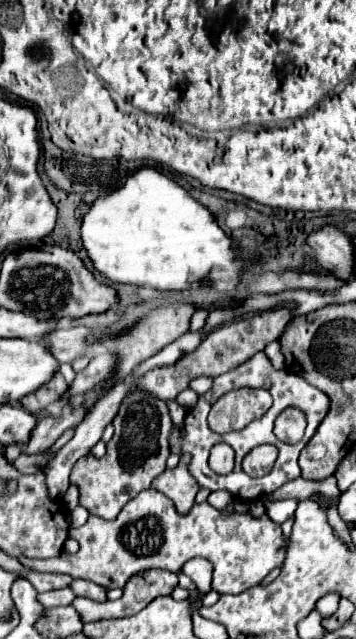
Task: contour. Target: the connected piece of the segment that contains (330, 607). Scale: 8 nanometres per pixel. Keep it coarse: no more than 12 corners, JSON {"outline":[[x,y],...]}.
{"outline":[[330,593],[316,603],[316,611],[322,619],[336,613],[340,597]]}

